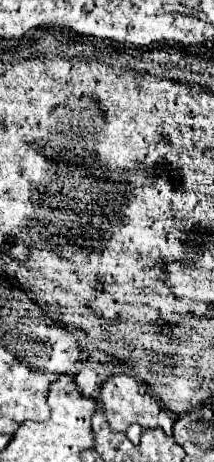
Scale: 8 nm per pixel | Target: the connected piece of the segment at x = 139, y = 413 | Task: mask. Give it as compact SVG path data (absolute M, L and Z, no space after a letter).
M111 376L99 392L99 402L115 432L125 432L131 424L139 424L141 428L157 428L161 406L155 396L133 376Z

